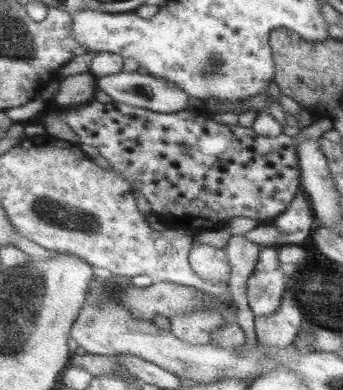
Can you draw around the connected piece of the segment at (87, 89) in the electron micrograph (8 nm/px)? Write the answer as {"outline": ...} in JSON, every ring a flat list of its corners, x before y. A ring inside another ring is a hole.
{"outline":[[91,71,63,77,59,82,58,92,52,99,64,108,91,102,99,90,98,77]]}

